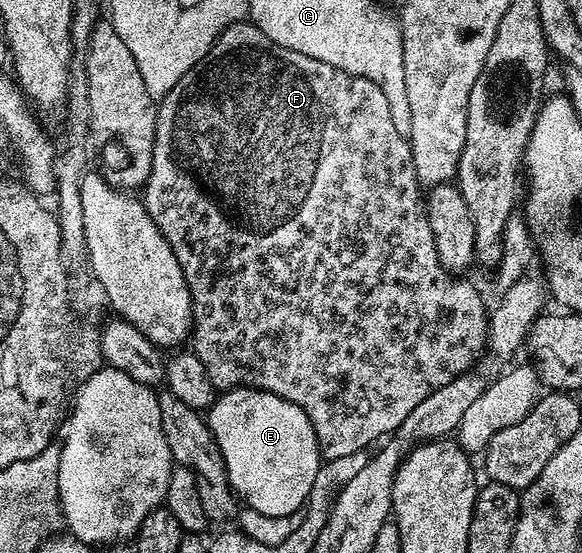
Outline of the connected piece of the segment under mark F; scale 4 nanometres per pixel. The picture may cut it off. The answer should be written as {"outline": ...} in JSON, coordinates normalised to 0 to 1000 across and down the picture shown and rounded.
{"outline":[[[431,38],[400,42],[380,65],[366,76],[366,87],[294,159],[270,186],[270,224],[266,226],[266,255],[263,257],[263,289],[256,325],[246,340],[246,365],[266,407],[280,421],[290,448],[301,458],[308,479],[314,486],[314,501],[321,508],[325,535],[332,546],[332,595],[328,600],[328,635],[347,655],[354,680],[373,703],[404,700],[440,700],[445,707],[464,707],[521,740],[541,776],[545,807],[552,810],[557,828],[565,834],[593,834],[612,816],[634,808],[648,792],[674,787],[682,770],[723,725],[739,718],[741,711],[759,703],[770,691],[801,676],[806,664],[826,638],[835,633],[835,606],[840,600],[837,557],[826,533],[799,506],[799,501],[780,501],[758,481],[747,436],[741,421],[735,387],[727,380],[727,353],[720,344],[716,315],[710,304],[710,278],[703,268],[703,253],[679,233],[679,219],[672,219],[672,197],[665,190],[665,175],[648,154],[615,136],[598,136],[589,125],[576,125],[576,118],[562,118],[555,110],[541,110],[541,103],[521,103],[521,96],[507,96],[500,89],[486,89],[486,81],[473,81],[466,67],[459,67]]]}

